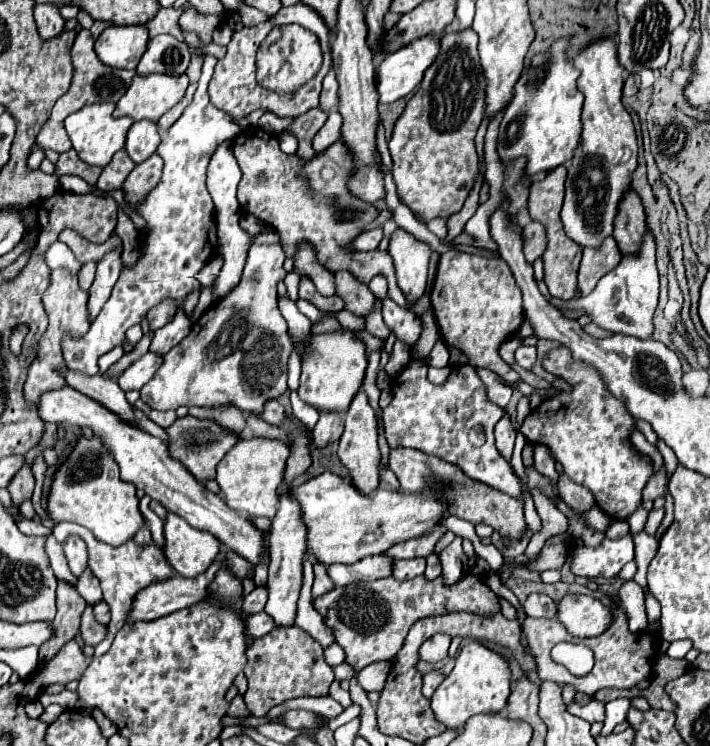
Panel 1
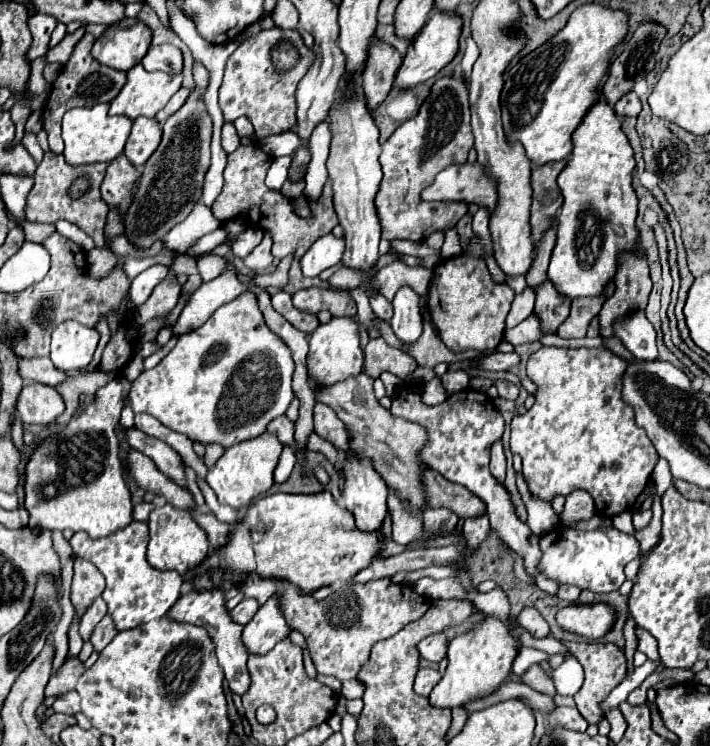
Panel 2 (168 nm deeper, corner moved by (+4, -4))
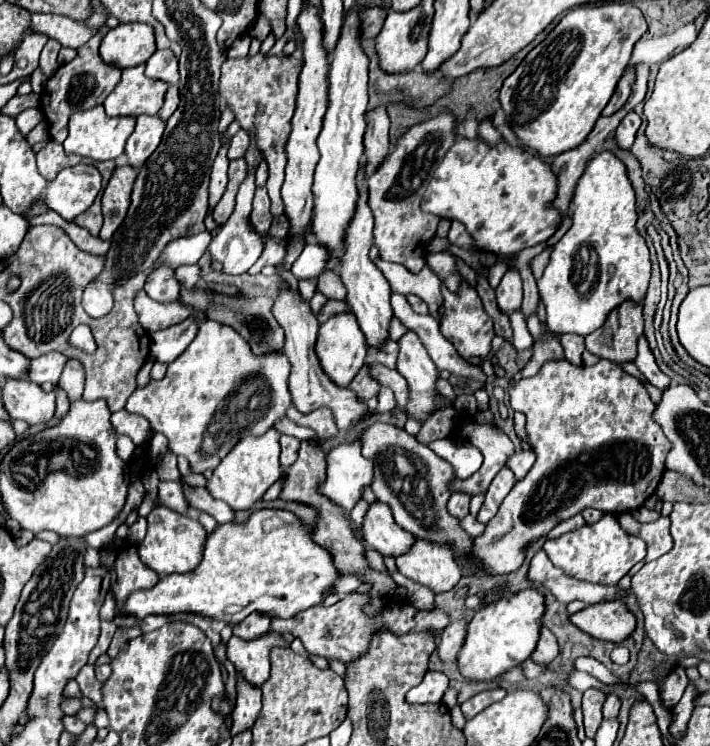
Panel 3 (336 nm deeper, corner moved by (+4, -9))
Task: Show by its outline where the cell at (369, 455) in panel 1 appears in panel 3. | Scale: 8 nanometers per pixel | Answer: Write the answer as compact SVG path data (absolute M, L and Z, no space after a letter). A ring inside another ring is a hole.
M374 503L366 513L362 535L368 547L378 551L382 557L400 557L416 541L414 535L404 531L392 517L386 503Z

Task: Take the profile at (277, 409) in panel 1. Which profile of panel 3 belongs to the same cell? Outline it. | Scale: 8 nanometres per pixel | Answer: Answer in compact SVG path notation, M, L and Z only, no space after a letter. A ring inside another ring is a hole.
M282 435L280 437L280 445L282 445L282 455L280 455L280 463L282 463L282 469L288 469L296 457L298 457L298 449L300 449L300 441L296 437L288 437L288 435Z

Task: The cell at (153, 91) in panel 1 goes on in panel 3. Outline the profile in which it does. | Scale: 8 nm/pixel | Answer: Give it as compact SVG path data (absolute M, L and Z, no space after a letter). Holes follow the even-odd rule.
M136 65L122 71L120 83L106 97L104 107L110 117L132 115L138 117L142 113L156 115L164 103L164 95L168 91L168 83L150 79L144 75L144 65Z

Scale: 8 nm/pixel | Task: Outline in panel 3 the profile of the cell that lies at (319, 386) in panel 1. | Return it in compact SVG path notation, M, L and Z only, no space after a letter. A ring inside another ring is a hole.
M346 311L346 313L338 313L332 315L324 325L320 325L320 333L318 333L318 343L316 343L316 353L318 359L322 363L324 373L340 387L348 387L350 381L356 377L356 373L362 369L364 365L364 357L366 357L366 339L364 333L360 331L354 313Z

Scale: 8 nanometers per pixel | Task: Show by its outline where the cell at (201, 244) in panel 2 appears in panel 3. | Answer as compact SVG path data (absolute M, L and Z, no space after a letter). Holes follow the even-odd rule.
M250 133L250 145L248 145L248 151L246 151L244 159L246 159L246 165L248 165L250 173L246 175L246 179L242 181L242 185L240 185L240 189L238 189L236 209L234 209L234 213L230 215L230 219L228 219L228 221L218 229L218 233L212 237L212 243L210 243L210 247L208 247L212 259L220 261L220 263L222 263L222 271L228 273L228 275L242 275L242 273L246 273L246 271L258 261L258 257L260 257L260 253L262 253L262 249L264 249L260 235L250 227L252 199L254 199L254 191L256 191L256 183L254 183L256 179L254 179L254 175L256 175L256 169L258 169L258 165L260 165L260 161L262 161L262 153L260 153L260 149L256 147L256 137L254 137L254 133Z

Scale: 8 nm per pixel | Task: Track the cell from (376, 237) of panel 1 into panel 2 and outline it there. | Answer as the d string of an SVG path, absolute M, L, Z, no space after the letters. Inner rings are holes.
M334 234L318 238L316 244L312 244L310 250L306 252L306 258L300 260L302 274L312 278L330 266L336 266L342 260L342 250L346 250L346 244Z

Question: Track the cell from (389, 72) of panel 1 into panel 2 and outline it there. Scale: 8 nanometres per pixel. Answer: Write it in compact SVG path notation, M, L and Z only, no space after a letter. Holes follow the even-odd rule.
M432 12L430 20L422 26L422 30L418 32L418 36L414 36L414 40L408 46L408 52L402 60L402 66L398 68L398 76L394 78L394 88L398 90L406 90L412 88L420 82L426 82L428 78L436 76L446 64L452 62L452 58L458 52L458 38L460 38L460 30L462 30L462 20L456 12L448 14L448 12Z

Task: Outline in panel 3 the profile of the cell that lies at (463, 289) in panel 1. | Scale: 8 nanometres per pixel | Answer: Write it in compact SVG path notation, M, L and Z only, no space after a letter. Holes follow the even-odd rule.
M462 283L458 293L450 293L448 289L442 287L442 295L444 295L444 309L446 311L440 319L440 333L456 347L458 355L462 355L464 359L468 359L468 357L482 357L484 359L490 353L490 341L494 337L494 329L492 329L492 319L486 315L476 289Z

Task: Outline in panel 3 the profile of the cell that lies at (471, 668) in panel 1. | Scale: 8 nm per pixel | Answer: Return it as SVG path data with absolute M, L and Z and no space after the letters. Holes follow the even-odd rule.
M538 589L510 593L480 609L468 623L466 643L458 655L460 673L470 681L492 681L504 671L530 659L536 649L546 605Z

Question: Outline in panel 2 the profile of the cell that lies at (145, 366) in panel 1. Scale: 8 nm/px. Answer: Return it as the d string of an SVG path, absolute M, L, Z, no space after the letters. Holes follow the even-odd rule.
M126 376L114 378L100 388L82 412L76 412L70 424L56 436L38 444L26 466L26 500L30 528L34 530L84 530L98 540L110 536L132 522L132 500L124 480L118 456L118 438L114 426L128 398L132 382Z

